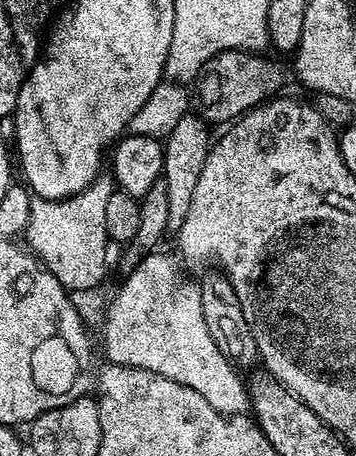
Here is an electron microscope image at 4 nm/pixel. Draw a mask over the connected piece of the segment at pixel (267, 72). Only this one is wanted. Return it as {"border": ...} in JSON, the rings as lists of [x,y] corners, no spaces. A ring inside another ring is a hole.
{"border":[[[221,52],[205,63],[203,75],[195,84],[195,108],[202,120],[224,125],[280,93],[281,68],[263,57],[252,52]]]}

